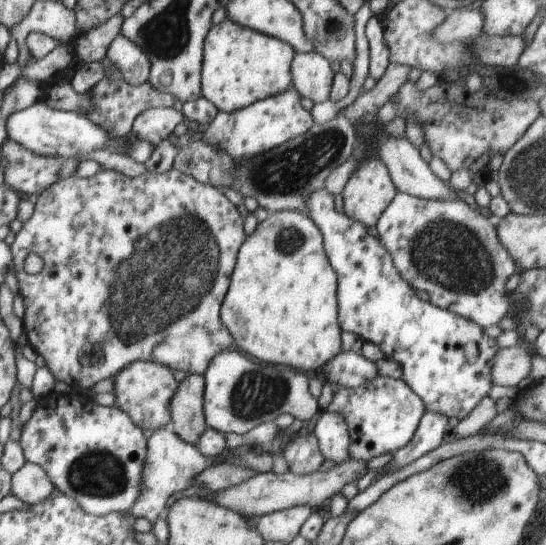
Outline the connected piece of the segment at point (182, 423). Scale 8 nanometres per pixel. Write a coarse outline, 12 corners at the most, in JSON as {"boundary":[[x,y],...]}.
{"boundary":[[187,374],[171,400],[171,425],[196,446],[208,428],[204,375]]}

